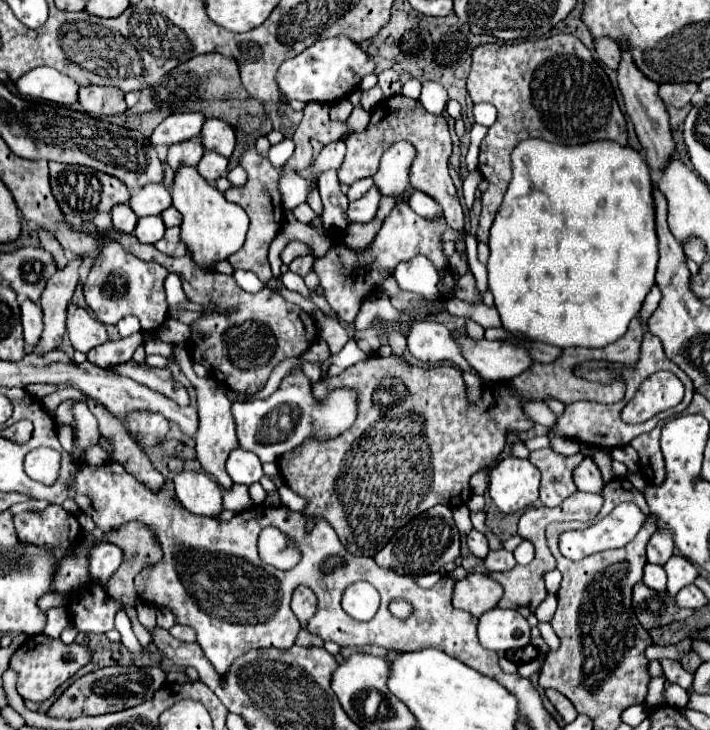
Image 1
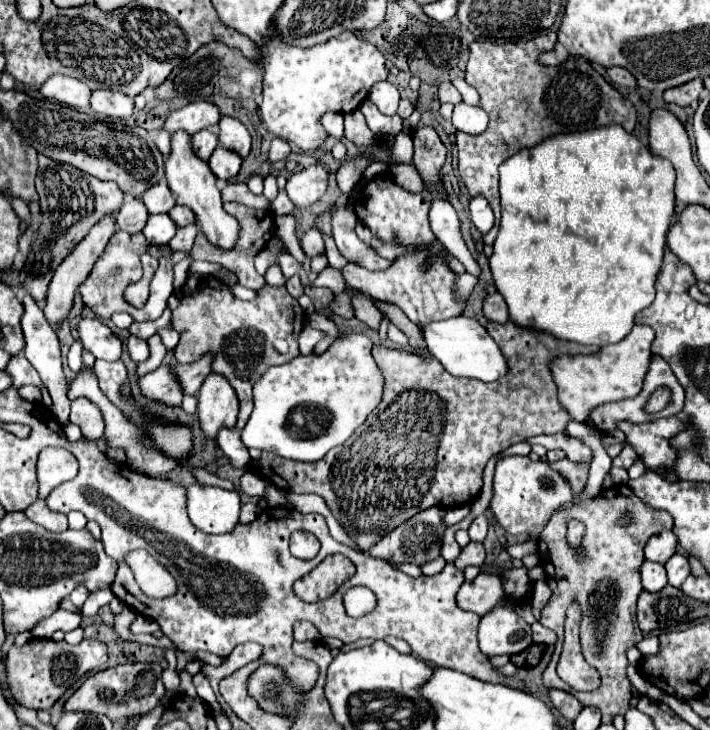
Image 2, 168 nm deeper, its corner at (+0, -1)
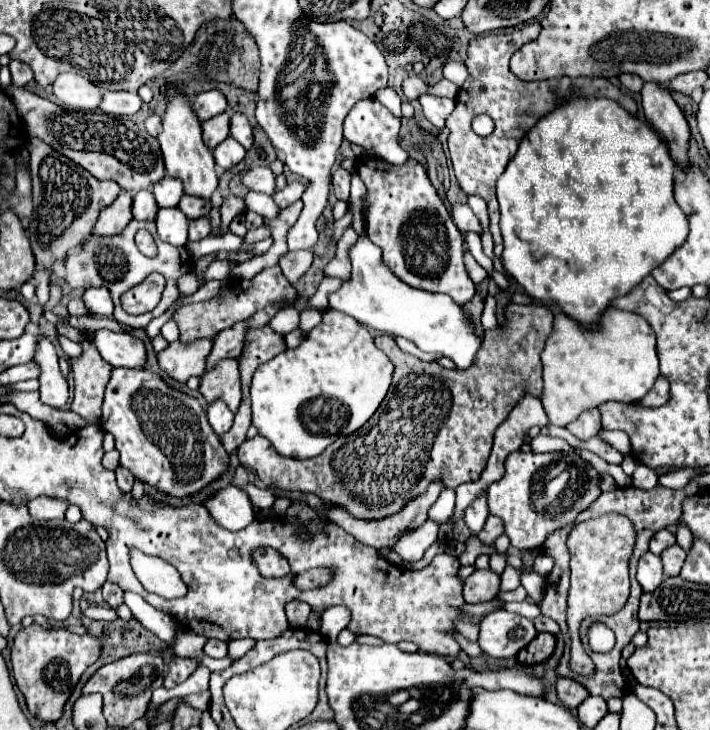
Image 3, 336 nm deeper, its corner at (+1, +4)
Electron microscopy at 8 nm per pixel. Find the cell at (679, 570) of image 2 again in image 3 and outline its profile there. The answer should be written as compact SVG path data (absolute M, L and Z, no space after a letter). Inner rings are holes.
M672 545L660 557L662 557L662 563L664 563L664 575L666 577L674 577L674 575L680 573L680 569L684 565L686 551L680 545Z

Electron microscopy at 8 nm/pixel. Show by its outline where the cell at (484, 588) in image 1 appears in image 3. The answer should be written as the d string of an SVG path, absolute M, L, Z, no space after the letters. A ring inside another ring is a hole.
M476 569L464 581L464 601L466 603L484 603L492 601L500 591L500 575L492 569Z

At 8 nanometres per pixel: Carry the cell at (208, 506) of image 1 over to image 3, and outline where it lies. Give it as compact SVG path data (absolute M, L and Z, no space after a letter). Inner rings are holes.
M234 485L222 489L212 499L208 499L206 509L216 519L216 523L228 527L230 531L240 531L256 519L256 509L250 497L240 487Z

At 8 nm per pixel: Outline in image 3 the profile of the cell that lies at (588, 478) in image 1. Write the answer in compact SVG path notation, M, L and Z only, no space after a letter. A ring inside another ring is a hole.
M594 407L590 411L584 411L576 421L568 423L568 431L574 437L578 437L578 439L590 439L590 437L594 437L598 431L602 431L600 409Z

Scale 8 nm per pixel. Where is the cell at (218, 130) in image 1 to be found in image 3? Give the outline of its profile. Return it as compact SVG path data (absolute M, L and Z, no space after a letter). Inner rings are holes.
M234 113L232 115L230 135L236 137L244 145L244 149L250 149L250 145L252 145L252 127L250 127L250 123L248 123L244 113Z

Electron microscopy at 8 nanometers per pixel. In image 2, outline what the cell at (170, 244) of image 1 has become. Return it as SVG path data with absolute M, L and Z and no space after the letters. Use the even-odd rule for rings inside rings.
M195 224L177 228L177 234L175 234L173 240L169 242L171 250L173 250L173 252L177 252L177 250L181 250L181 252L189 252L191 246L193 246L193 240L195 240L195 236L197 236L197 232L199 232L199 230L197 230Z

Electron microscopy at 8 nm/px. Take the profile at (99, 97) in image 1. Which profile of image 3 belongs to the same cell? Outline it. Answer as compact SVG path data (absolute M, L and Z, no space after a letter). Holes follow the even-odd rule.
M104 91L104 99L100 103L100 111L112 117L130 117L138 113L142 107L142 99L138 93L124 93L124 91Z

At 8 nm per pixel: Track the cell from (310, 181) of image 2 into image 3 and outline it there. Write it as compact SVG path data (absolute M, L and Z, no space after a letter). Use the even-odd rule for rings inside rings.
M252 167L242 175L242 185L248 191L258 191L268 195L268 187L274 187L274 175L268 167Z

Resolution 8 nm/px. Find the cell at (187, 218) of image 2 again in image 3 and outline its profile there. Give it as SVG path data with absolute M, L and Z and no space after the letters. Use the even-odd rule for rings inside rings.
M184 195L180 201L180 211L184 211L188 215L188 219L198 219L210 213L210 209L214 207L210 199L202 199L202 197L194 197L194 195Z

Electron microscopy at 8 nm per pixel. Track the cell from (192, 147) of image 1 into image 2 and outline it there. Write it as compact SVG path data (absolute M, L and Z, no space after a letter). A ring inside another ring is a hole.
M201 130L201 132L191 136L191 146L193 146L193 152L201 160L207 160L211 156L211 152L215 150L215 146L217 146L217 136L211 130Z

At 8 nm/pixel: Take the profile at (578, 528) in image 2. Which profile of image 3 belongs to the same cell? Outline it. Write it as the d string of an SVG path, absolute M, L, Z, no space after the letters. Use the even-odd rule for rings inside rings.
M610 513L595 519L578 523L572 527L568 537L568 549L572 555L572 579L570 579L570 595L568 595L568 629L572 637L570 649L570 669L582 675L590 675L594 671L592 659L586 655L580 641L580 623L586 617L604 617L618 613L630 595L630 579L628 579L628 561L634 553L636 529L634 523L618 513Z

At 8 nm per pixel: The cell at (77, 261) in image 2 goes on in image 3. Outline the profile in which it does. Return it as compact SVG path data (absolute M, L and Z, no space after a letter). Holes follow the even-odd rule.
M122 191L118 195L118 199L100 213L92 233L96 233L96 235L120 233L132 221L132 197L134 195L130 191Z

